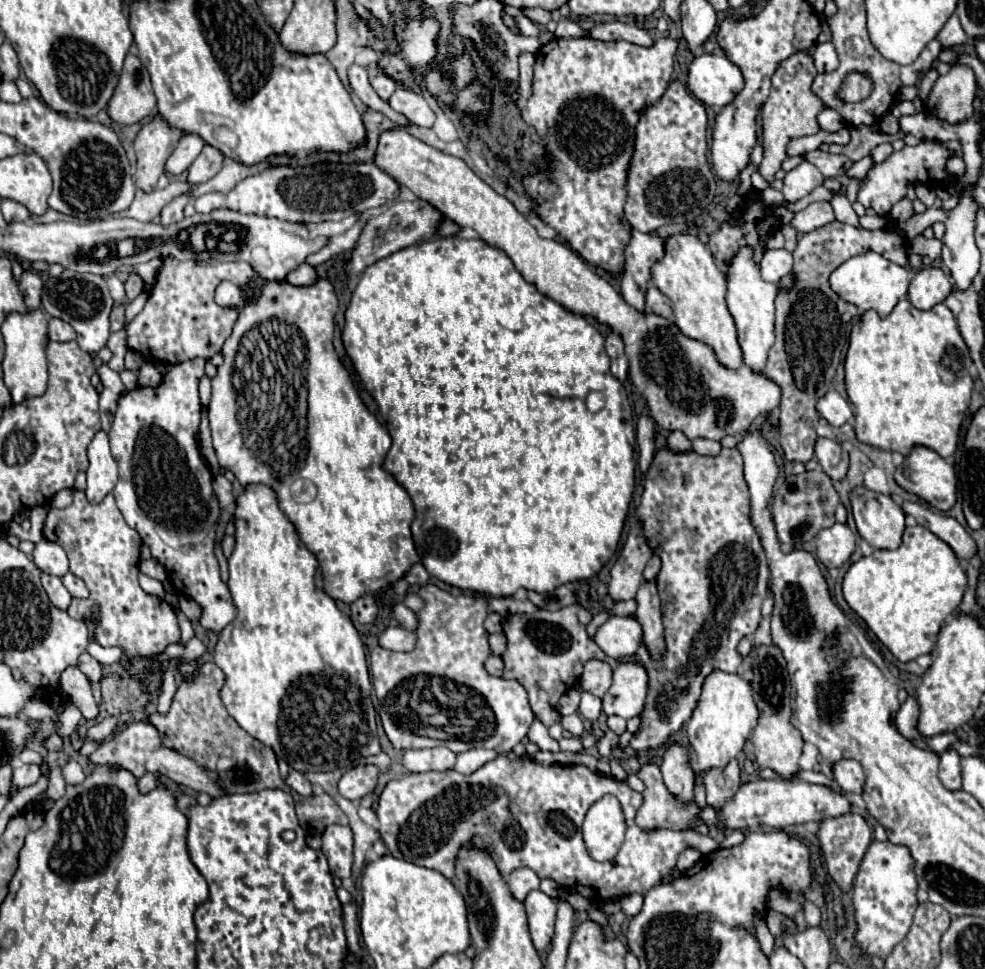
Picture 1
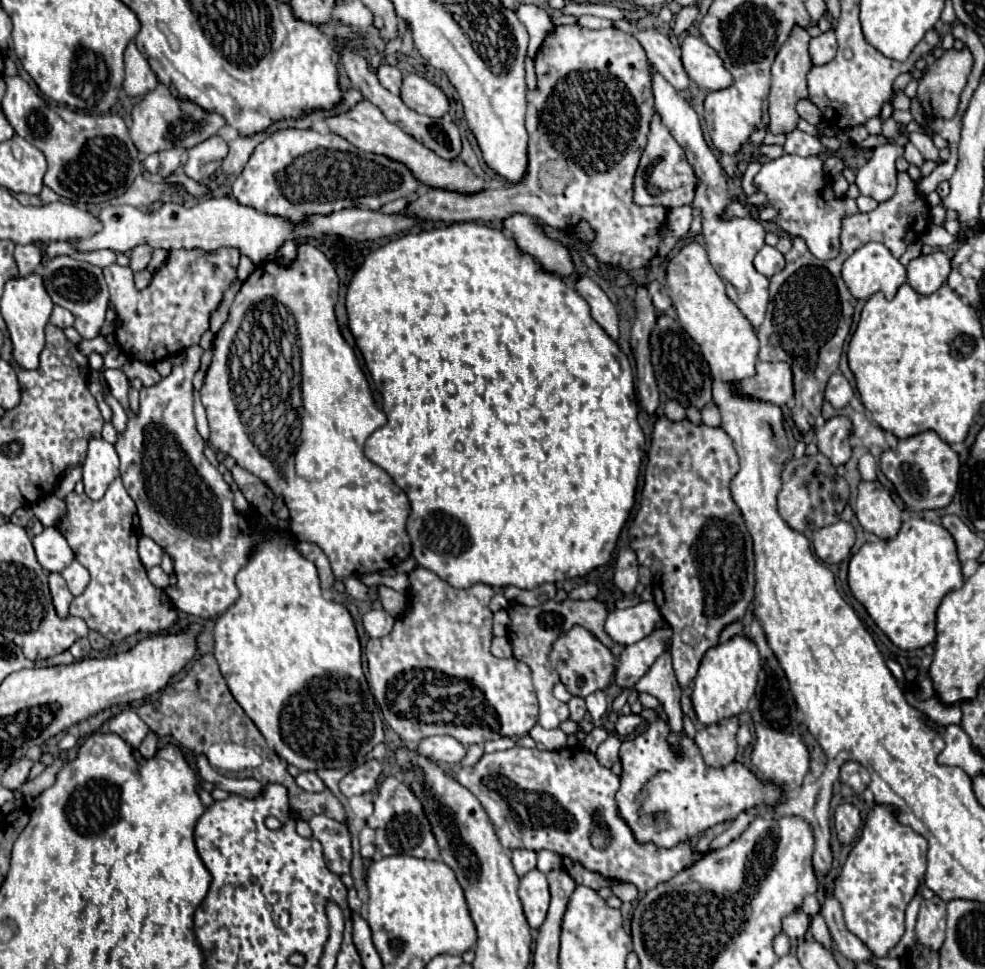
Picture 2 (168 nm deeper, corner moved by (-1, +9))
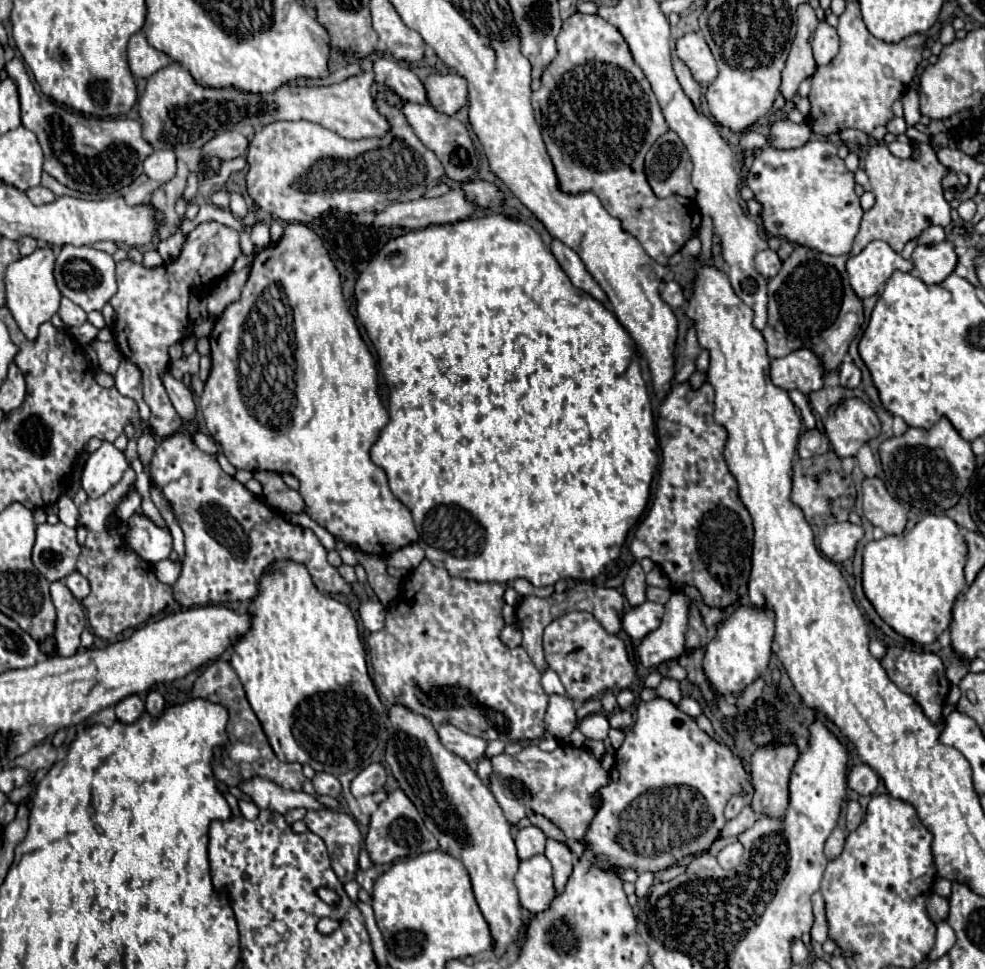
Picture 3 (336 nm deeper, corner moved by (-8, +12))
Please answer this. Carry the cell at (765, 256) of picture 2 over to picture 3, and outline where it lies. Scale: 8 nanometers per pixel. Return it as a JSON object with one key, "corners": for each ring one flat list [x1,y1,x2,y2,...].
{"corners":[[767,248,767,250,763,250,763,252,759,252,759,254,755,256,755,266,757,266,757,270,759,270,765,278,777,276,781,264,783,264,781,258,779,258,777,252,771,250,771,248]]}

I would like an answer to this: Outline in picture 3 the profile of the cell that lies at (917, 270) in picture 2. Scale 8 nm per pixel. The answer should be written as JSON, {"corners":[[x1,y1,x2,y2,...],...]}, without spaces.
{"corners":[[943,240,935,246,917,246,911,262,915,264,915,272,919,272,919,278,925,284,939,284,949,274,953,274,957,266,957,254,953,244]]}

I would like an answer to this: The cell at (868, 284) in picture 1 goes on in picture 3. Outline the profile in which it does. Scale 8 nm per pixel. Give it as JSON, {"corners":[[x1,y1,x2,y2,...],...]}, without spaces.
{"corners":[[883,240,869,242,857,256,847,260,847,274,859,298,879,294,895,270,911,272,913,262,905,260]]}

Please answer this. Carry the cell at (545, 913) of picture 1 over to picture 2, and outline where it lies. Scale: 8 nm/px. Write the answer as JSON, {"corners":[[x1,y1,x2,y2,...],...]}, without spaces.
{"corners":[[538,869,528,871,518,885,518,897,524,907,524,915,530,927,538,929,540,923,546,919,548,903,550,903,550,891,546,875]]}

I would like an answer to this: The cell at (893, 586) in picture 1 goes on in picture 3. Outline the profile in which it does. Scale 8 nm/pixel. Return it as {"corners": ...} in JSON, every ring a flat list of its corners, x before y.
{"corners":[[927,514,919,520,907,534,885,536,883,540,873,540,865,544,863,550,863,590,867,600,873,604,877,614,901,636,917,642,931,644,937,636,951,624,951,608,955,598,965,592,965,560,967,546,961,528,947,516]]}

